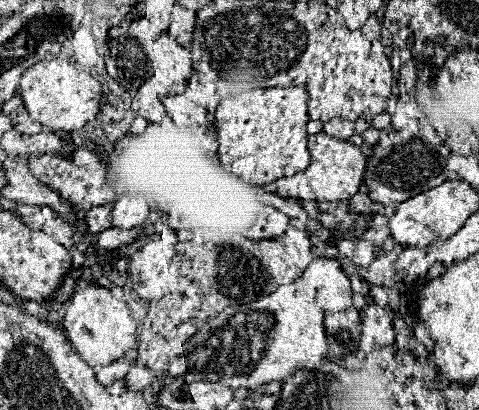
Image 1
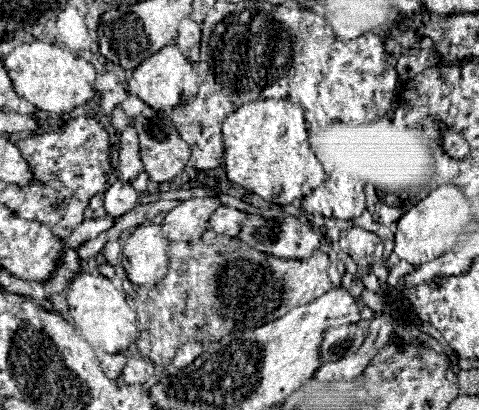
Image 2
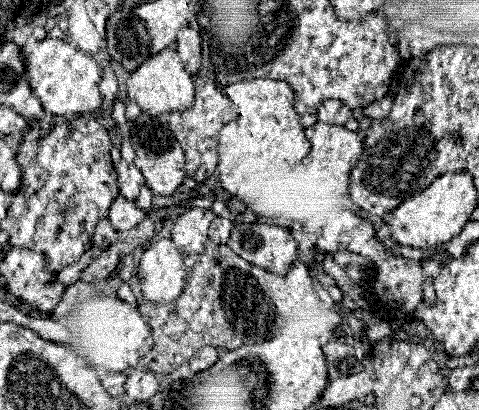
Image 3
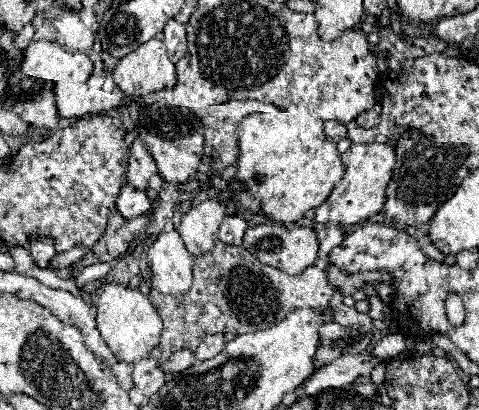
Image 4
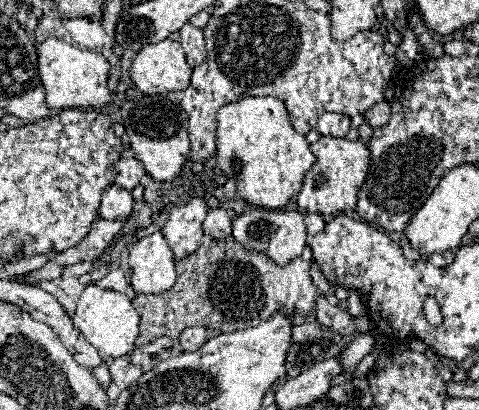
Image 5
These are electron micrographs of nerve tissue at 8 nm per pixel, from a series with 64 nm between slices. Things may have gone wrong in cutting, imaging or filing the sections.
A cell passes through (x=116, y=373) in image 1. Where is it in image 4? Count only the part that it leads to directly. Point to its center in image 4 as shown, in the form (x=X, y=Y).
(x=122, y=371)

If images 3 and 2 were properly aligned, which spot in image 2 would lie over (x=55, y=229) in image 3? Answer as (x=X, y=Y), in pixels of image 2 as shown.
(x=51, y=206)

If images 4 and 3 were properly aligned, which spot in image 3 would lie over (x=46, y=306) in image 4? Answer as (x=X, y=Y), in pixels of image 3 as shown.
(x=28, y=331)

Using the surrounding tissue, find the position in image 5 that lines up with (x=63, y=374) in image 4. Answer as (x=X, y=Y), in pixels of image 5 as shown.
(x=43, y=375)

